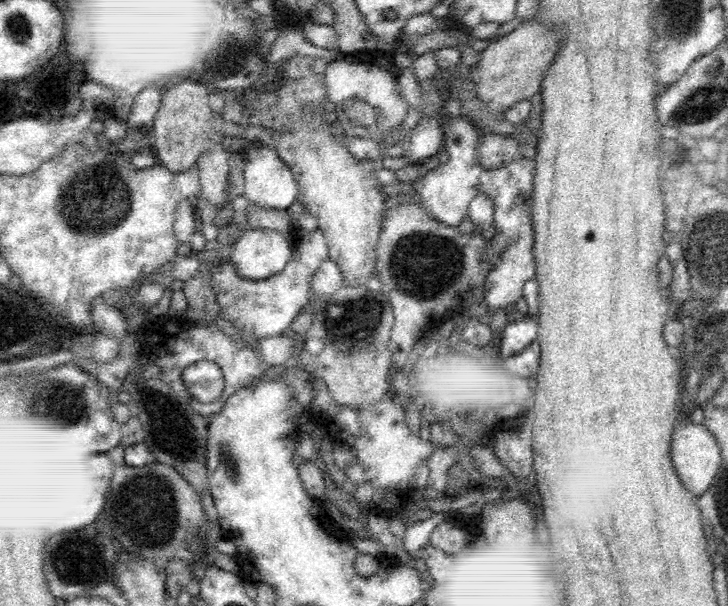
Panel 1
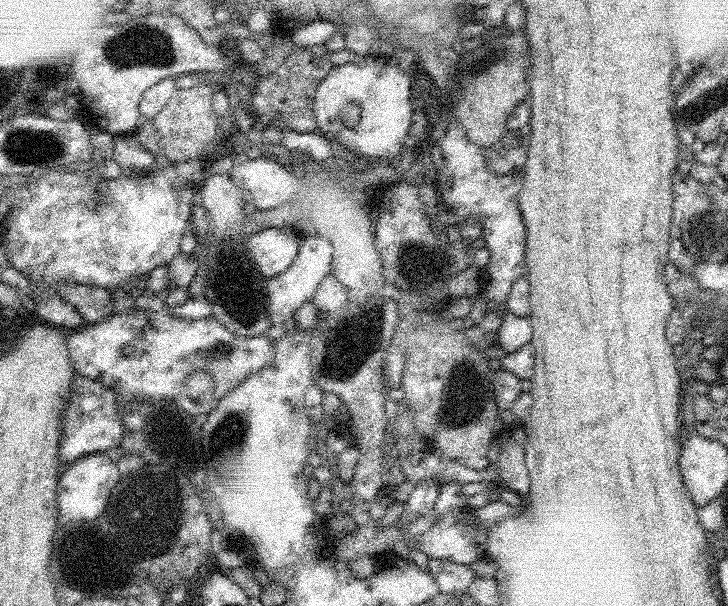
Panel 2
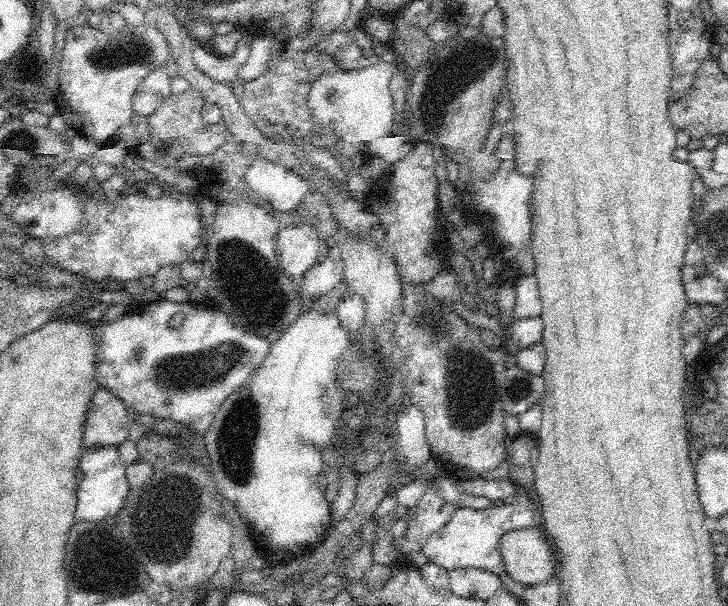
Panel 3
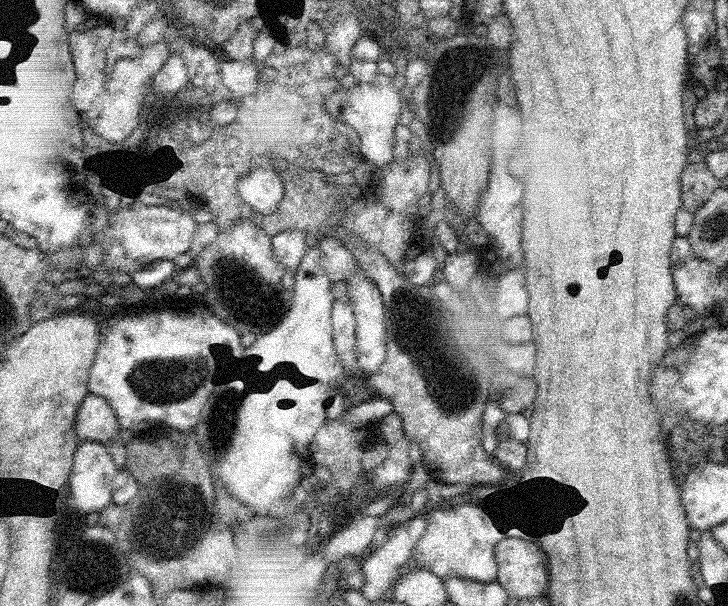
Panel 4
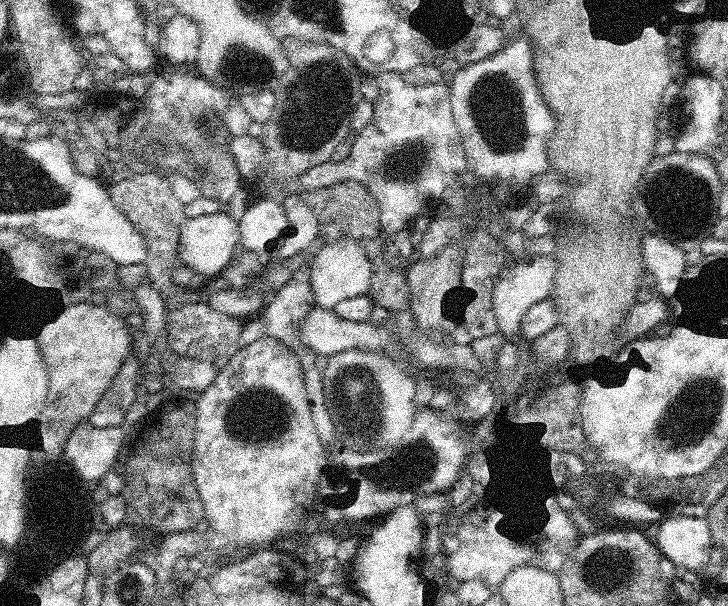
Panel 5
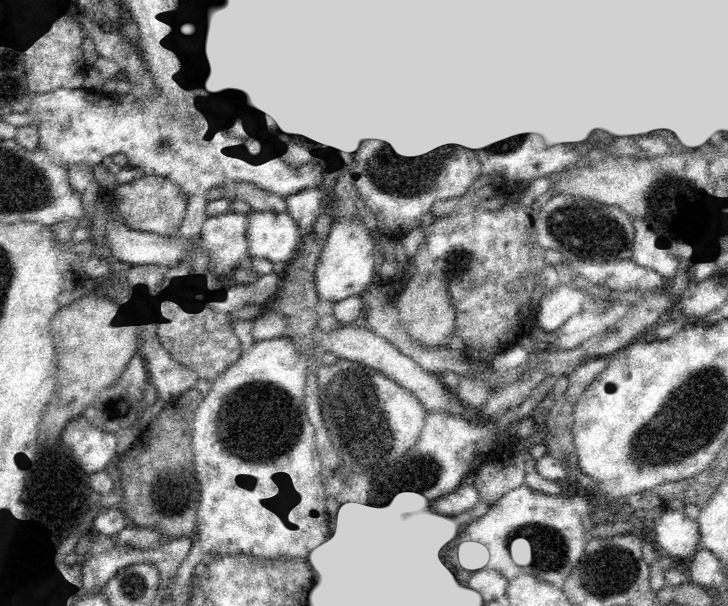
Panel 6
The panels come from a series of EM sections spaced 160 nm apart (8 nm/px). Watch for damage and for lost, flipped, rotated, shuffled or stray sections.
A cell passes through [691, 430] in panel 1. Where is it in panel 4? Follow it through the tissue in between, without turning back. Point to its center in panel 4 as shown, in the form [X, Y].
[713, 492]

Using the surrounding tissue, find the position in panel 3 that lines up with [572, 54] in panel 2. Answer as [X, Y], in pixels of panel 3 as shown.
[559, 54]

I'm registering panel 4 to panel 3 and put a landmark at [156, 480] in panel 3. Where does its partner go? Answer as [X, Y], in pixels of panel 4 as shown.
[143, 480]

